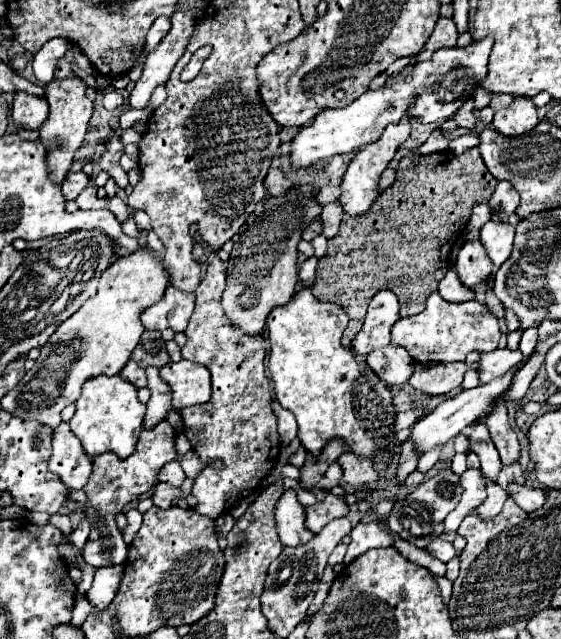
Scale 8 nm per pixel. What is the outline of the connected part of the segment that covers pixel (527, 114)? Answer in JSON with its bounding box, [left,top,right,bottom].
[493,96,537,136]

